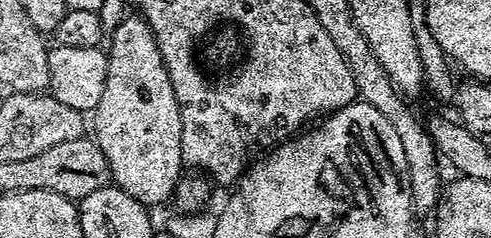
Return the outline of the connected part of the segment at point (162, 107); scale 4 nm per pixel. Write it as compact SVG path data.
M134 17L125 19L117 28L112 28L111 42L107 47L109 68L106 73L106 84L103 95L96 107L91 127L97 130L95 141L107 157L109 174L112 182L122 187L135 201L145 204L146 208L154 209L160 203L174 198L177 184L183 178L183 160L181 158L181 110L177 104L175 91L169 80L169 70L161 60L161 50L157 47L151 29L144 19Z

